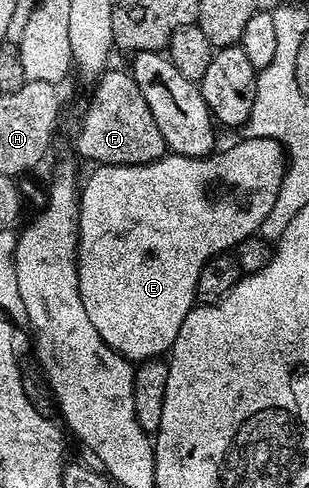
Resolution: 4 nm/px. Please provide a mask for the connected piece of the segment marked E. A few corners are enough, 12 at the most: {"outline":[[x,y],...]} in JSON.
{"outline":[[272,138],[99,164],[78,197],[88,318],[169,353],[213,256],[276,206]]}

